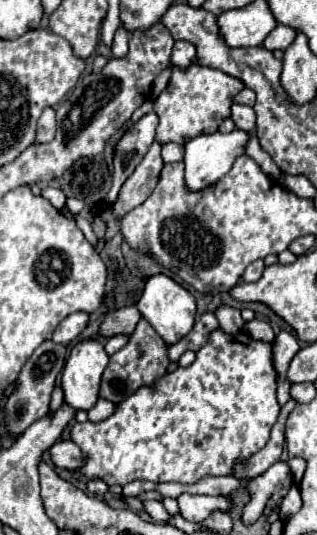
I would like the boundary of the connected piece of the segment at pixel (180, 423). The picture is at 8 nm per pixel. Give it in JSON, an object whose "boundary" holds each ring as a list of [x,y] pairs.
{"boundary":[[[216,328],[208,342],[196,352],[196,360],[186,368],[166,372],[152,386],[140,386],[132,396],[116,404],[112,416],[102,422],[76,422],[70,430],[72,442],[82,450],[84,466],[78,468],[86,478],[100,478],[108,486],[126,486],[134,480],[196,484],[204,476],[232,476],[236,464],[244,464],[254,452],[262,450],[270,430],[278,420],[276,400],[278,372],[272,360],[272,344],[254,340],[240,330],[236,336]]]}

